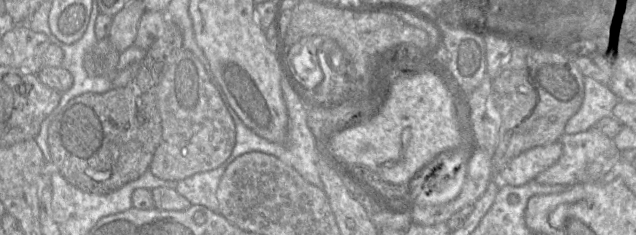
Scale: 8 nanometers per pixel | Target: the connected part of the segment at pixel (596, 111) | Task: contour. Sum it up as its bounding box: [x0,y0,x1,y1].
[565,76,619,134]

